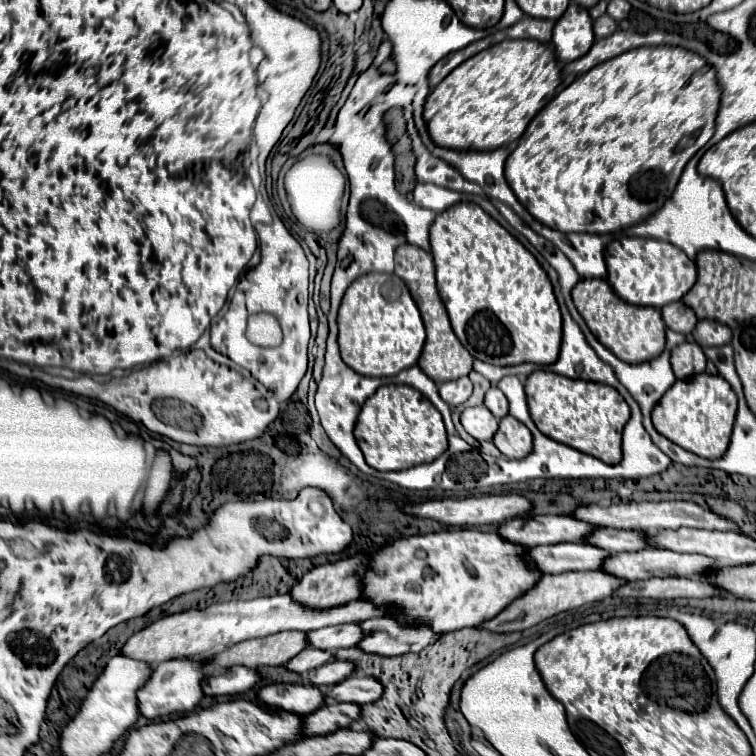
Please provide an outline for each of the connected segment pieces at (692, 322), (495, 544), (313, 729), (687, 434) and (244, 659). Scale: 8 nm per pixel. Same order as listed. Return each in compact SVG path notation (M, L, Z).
M672 302L672 304L666 304L662 308L662 318L664 318L664 324L674 330L674 332L680 332L680 334L692 334L694 326L698 324L698 318L696 314L684 304L684 302Z
M440 530L432 534L418 534L410 538L394 540L390 546L380 548L370 556L370 570L364 576L364 598L370 598L374 604L392 606L392 616L404 622L426 622L434 632L454 632L466 626L480 626L482 622L500 614L518 594L524 594L542 578L538 570L530 570L522 562L528 546L510 544L496 532L478 532L478 530Z
M330 702L306 716L306 736L330 734L338 728L346 728L358 720L360 706L348 702Z
M702 372L686 380L676 380L666 396L662 396L660 402L654 406L652 422L654 428L674 444L702 458L714 460L728 450L736 408L738 400L728 382L722 376L710 376Z
M288 630L278 632L264 638L254 638L240 642L214 658L210 658L212 664L232 666L232 664L244 664L244 666L278 666L286 664L290 658L300 654L304 648L308 648L308 636L304 632Z

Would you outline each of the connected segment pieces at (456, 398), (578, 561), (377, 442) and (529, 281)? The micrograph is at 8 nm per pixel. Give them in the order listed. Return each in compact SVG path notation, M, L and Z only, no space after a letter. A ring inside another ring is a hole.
M466 376L440 384L440 396L450 408L464 404L470 398L470 394L472 394L472 382Z
M562 542L530 548L526 558L544 574L560 574L568 570L600 570L610 556L610 552L588 542Z
M402 384L380 386L364 402L354 428L354 436L366 464L380 472L406 470L424 462L432 462L448 448L440 412L418 390Z
M454 204L436 216L430 226L432 258L436 266L436 284L448 310L450 324L468 352L494 366L514 366L524 362L552 364L558 360L562 342L562 316L548 274L538 260L478 204Z

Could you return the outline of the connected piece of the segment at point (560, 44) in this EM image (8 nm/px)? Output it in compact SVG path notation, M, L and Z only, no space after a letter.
M572 2L566 14L556 20L552 42L556 46L556 56L560 62L568 64L576 58L582 58L594 44L592 18L588 10Z

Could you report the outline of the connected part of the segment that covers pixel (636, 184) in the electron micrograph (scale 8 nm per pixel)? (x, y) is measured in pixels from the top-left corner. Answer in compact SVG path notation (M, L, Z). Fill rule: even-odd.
M652 46L652 48L634 48L630 52L624 52L612 60L606 60L586 74L578 76L568 88L564 88L552 102L548 102L528 124L526 132L522 134L516 150L508 156L504 176L514 190L516 198L522 206L542 224L562 230L562 232L590 232L590 234L610 234L616 230L624 230L628 226L634 226L642 220L646 220L654 210L660 210L666 198L674 192L684 166L688 160L702 148L706 142L714 136L716 128L716 114L718 114L718 102L720 102L720 86L716 82L716 70L696 52L690 52L686 48L676 46Z

